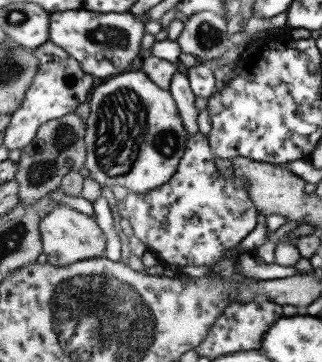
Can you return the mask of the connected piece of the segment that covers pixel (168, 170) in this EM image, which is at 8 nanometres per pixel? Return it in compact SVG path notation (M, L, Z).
M138 67L105 79L88 101L91 106L91 115L87 117L85 168L91 172L91 178L101 186L125 187L131 193L147 193L161 187L177 172L188 143L188 134L185 132L177 105L168 90L160 89L152 79Z

